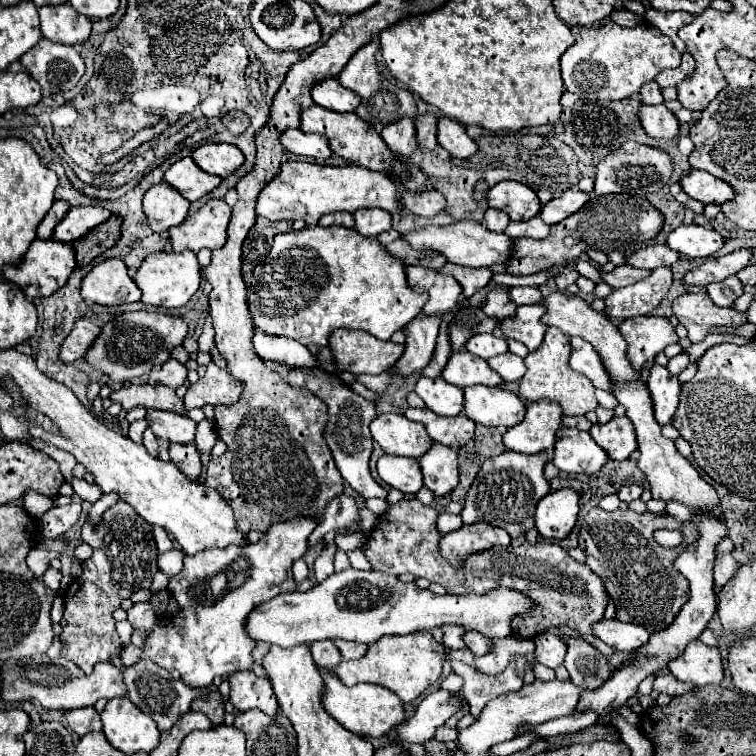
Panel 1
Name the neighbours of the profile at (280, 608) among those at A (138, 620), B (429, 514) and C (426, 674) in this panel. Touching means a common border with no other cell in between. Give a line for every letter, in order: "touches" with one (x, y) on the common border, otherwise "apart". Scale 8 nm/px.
A: touches (257, 606)
B: touches (500, 587)
C: touches (398, 634)

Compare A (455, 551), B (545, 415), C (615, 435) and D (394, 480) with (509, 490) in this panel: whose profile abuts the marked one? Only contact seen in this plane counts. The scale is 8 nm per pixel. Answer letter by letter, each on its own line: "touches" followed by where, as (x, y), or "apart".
A: touches (491, 524)
B: touches (523, 452)
C: apart
D: apart

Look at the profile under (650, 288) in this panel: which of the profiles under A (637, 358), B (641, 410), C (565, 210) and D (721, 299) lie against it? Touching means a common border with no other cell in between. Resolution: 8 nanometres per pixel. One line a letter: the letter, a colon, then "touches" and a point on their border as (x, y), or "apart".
A: touches (632, 317)
B: touches (608, 317)
C: apart
D: apart

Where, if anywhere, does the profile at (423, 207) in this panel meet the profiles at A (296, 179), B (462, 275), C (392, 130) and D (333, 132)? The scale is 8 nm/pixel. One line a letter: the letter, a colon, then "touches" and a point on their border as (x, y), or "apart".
A: touches (401, 200)
B: apart
C: apart
D: touches (414, 191)

